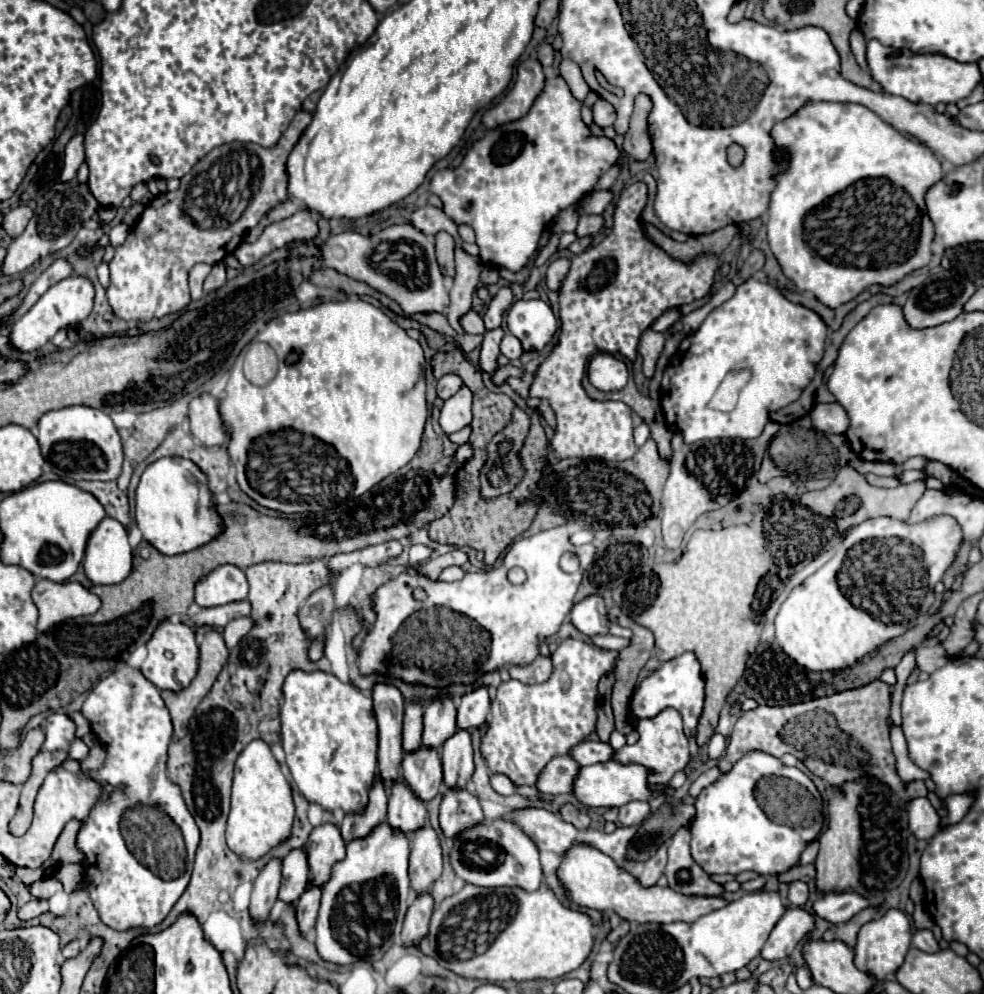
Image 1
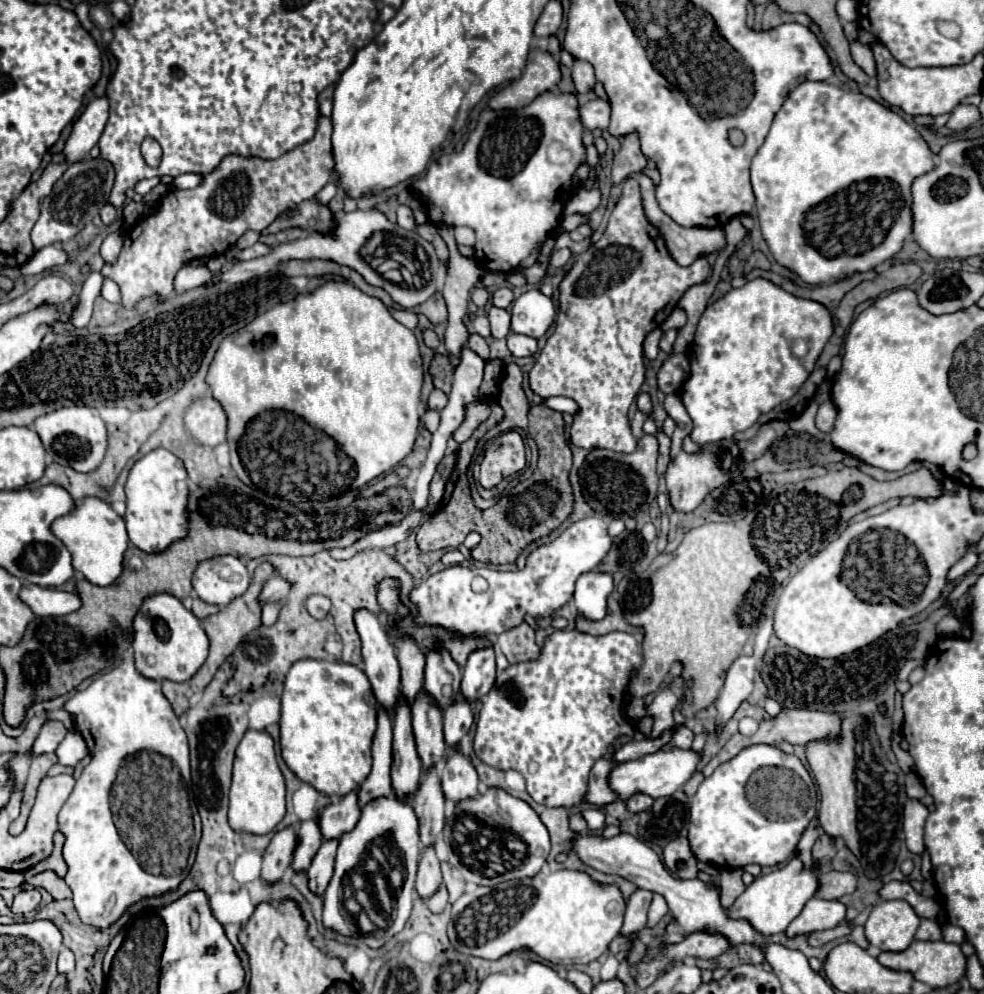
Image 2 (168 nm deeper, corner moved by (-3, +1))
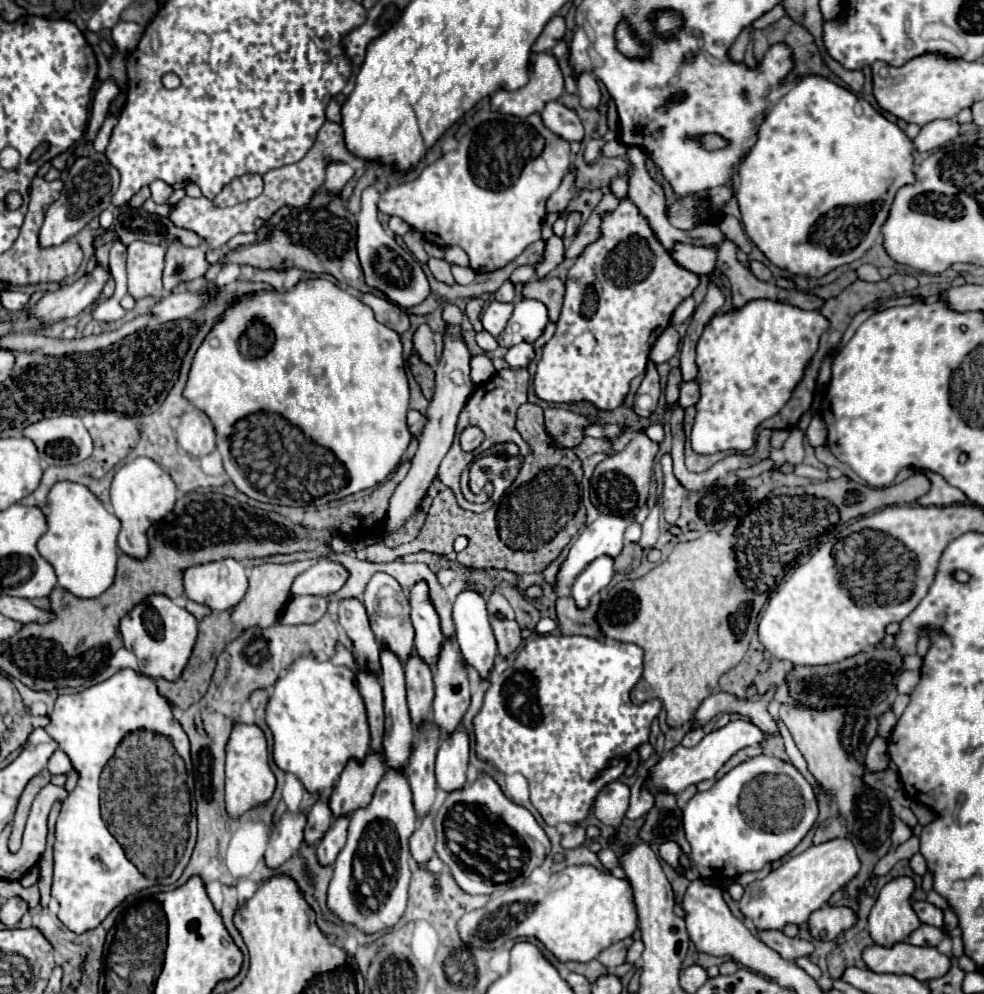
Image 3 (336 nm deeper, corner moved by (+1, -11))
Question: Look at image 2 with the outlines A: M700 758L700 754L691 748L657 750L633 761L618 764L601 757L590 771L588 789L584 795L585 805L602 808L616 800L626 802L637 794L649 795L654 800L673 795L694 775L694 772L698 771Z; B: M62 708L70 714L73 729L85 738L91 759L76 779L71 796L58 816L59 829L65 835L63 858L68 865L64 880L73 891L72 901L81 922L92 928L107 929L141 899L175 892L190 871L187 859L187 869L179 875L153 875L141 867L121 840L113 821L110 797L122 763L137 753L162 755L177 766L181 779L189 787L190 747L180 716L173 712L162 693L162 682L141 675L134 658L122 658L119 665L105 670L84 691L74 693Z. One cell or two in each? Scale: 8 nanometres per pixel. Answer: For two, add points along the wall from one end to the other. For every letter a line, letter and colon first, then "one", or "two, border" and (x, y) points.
A: two, border (614, 764), (607, 775), (607, 785), (612, 790), (616, 799)
B: one

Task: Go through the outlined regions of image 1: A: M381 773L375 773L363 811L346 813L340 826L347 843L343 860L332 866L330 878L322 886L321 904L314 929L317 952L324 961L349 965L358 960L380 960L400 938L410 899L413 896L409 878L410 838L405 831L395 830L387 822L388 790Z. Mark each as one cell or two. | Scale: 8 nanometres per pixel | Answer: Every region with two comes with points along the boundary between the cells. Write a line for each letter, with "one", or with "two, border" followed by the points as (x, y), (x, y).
A: two, border (386, 821), (379, 822), (368, 833), (361, 837), (353, 837), (347, 843)

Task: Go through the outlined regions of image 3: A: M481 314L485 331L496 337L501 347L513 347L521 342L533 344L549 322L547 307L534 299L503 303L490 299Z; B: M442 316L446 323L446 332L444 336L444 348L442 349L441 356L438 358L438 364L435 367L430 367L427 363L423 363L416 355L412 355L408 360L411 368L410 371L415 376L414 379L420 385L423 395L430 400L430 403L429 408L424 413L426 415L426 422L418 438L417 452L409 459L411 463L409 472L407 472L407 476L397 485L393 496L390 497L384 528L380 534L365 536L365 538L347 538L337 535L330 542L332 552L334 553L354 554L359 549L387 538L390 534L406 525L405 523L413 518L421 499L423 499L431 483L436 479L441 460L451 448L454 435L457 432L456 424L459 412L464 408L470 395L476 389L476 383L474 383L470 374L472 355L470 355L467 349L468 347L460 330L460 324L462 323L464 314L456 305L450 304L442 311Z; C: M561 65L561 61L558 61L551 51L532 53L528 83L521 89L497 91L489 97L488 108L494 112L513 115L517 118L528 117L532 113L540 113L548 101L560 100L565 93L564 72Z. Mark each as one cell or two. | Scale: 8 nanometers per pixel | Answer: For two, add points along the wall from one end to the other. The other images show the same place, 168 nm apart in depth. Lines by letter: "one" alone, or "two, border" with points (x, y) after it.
A: two, border (514, 302), (510, 316), (497, 337)
B: two, border (435, 367), (433, 369), (434, 391), (430, 400)
C: one

